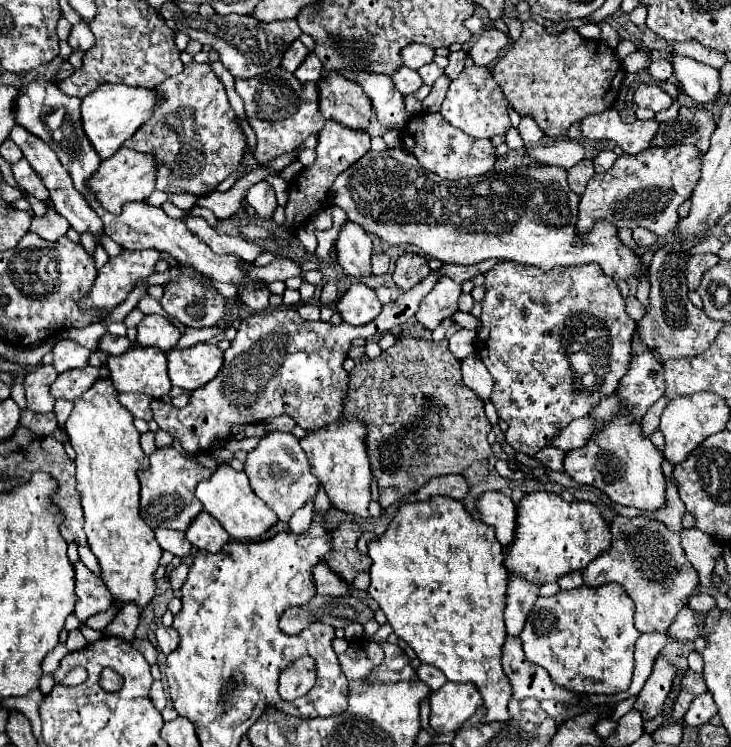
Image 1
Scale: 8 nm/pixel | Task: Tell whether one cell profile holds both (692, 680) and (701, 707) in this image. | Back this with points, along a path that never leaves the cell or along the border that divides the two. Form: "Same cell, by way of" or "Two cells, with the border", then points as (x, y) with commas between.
Two cells, with the border (682, 722), (684, 714), (688, 712), (688, 708), (692, 704), (692, 700), (707, 691)

